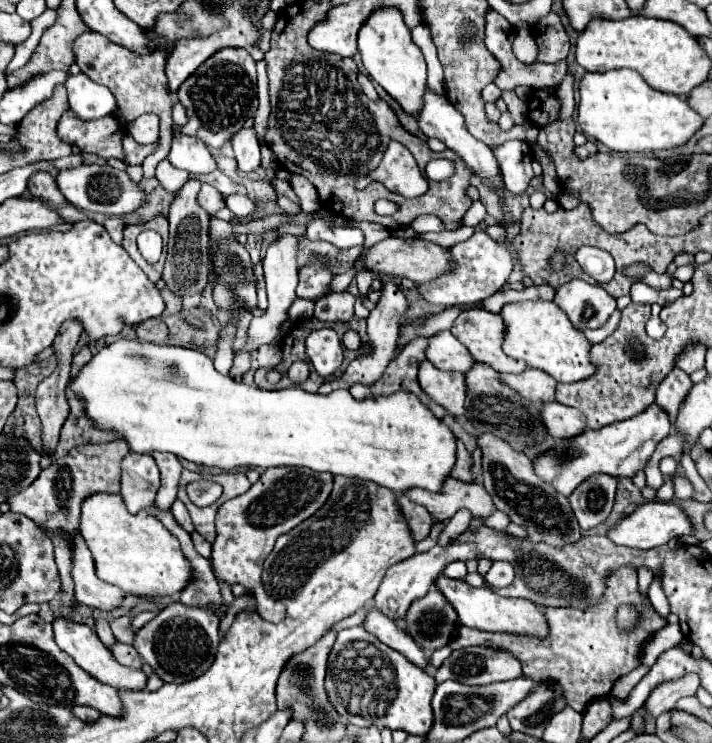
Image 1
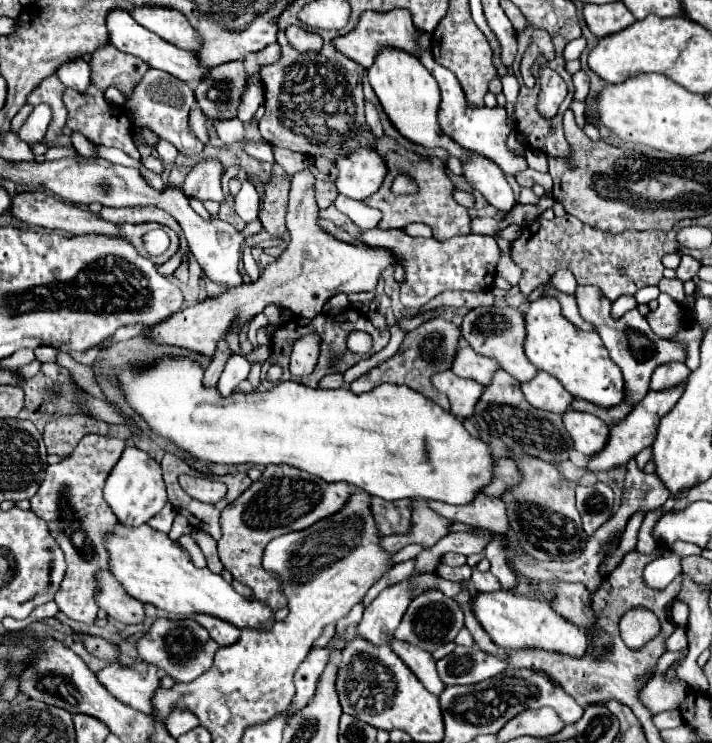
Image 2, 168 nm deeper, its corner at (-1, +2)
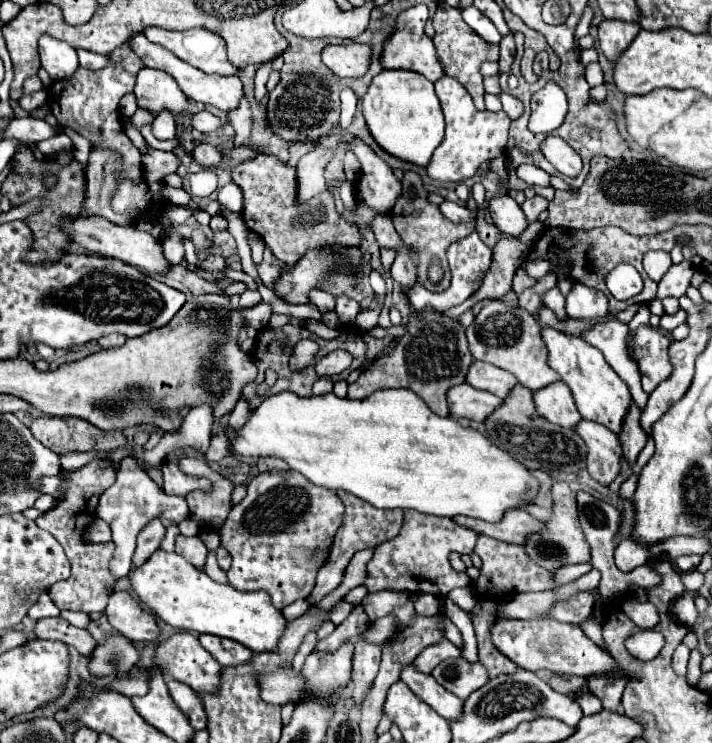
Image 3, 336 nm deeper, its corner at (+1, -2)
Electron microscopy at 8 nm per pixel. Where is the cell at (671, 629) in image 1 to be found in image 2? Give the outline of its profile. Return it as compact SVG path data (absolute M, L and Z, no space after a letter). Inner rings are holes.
M677 628L671 638L667 640L667 650L681 650L687 646L687 634L685 634L685 628Z

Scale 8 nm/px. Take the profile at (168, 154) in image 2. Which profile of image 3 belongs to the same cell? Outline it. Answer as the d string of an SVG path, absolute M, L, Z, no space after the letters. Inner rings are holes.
M163 110L161 116L153 120L151 128L153 128L155 138L159 138L159 140L171 140L171 138L175 138L175 134L177 134L177 124L175 124L175 120L171 118L169 110Z

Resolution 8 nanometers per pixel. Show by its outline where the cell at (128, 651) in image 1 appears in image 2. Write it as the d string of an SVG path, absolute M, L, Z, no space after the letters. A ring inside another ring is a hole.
M83 636L81 642L89 654L93 654L101 660L113 660L117 656L117 648L99 636Z

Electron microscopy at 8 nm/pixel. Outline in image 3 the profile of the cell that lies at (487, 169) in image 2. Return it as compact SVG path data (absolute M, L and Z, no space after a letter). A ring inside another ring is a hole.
M497 194L495 198L491 198L487 202L487 212L491 214L495 226L509 236L523 232L527 226L527 218L521 206L509 194Z

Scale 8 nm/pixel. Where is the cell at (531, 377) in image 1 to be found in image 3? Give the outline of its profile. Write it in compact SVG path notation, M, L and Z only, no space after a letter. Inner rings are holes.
M551 382L549 386L533 392L533 402L535 402L537 414L541 414L545 420L557 426L575 428L575 424L581 420L581 414L575 408L573 396L563 382Z

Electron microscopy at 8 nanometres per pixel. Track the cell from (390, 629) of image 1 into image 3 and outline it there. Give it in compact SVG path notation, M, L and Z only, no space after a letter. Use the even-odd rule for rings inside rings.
M413 664L401 670L401 680L423 700L427 702L439 716L447 720L457 720L461 716L463 700L455 694L449 694L431 674L421 674Z

